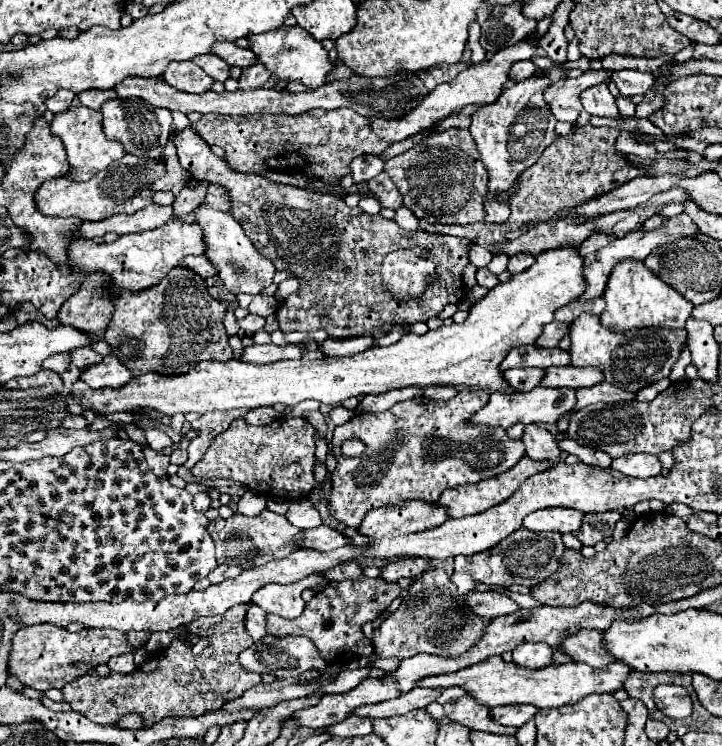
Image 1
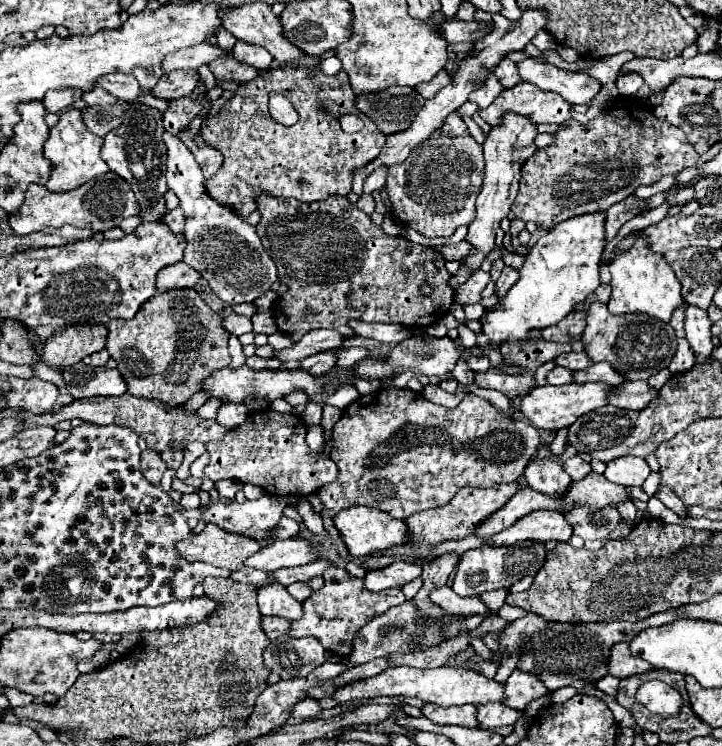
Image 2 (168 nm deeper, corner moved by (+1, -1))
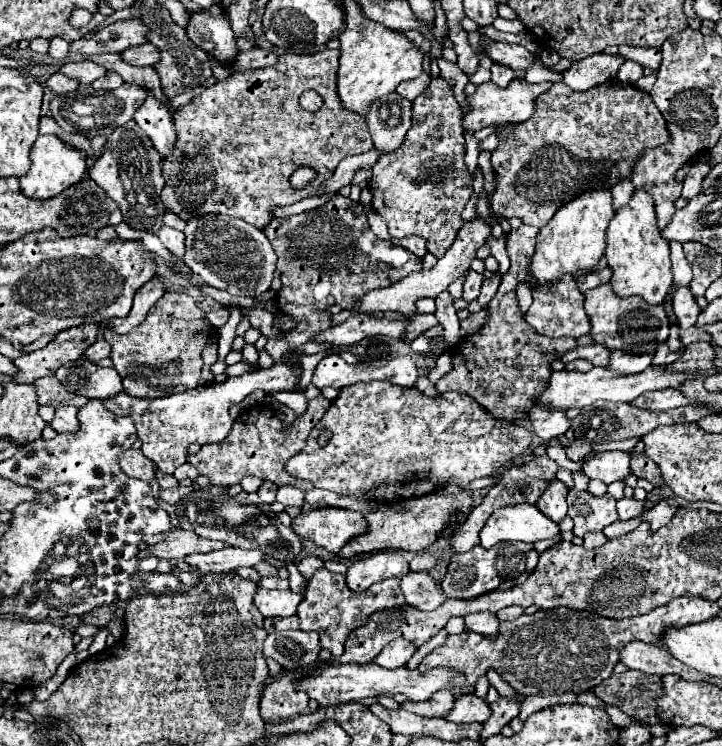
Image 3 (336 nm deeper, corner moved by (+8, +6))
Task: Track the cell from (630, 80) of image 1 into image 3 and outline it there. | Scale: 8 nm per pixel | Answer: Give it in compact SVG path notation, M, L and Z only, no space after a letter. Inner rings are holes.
M626 60L618 72L618 80L622 80L624 84L634 84L640 76L642 76L642 66L638 66L632 60Z

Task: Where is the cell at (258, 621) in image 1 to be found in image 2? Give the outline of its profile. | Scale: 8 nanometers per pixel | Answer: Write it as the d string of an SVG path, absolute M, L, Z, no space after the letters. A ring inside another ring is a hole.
M263 617L263 627L269 639L277 639L285 633L289 633L291 623L287 619L273 619L273 617Z

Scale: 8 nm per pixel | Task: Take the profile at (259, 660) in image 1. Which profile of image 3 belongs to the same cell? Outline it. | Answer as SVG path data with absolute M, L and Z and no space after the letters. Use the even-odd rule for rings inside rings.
M282 630L268 634L262 652L266 658L274 658L284 670L292 670L318 660L320 648L316 632Z

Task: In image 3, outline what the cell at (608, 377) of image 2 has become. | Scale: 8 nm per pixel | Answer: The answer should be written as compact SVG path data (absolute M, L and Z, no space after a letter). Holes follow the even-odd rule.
M612 352L606 370L618 372L618 374L638 374L644 372L652 362L652 356L634 356L626 352Z

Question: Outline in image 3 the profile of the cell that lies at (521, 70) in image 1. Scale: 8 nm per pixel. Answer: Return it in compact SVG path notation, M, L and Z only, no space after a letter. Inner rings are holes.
M492 64L490 70L492 70L492 82L494 82L496 86L500 86L500 88L508 86L510 80L514 78L514 70L512 70L512 68L506 68L506 66L502 66L502 64Z

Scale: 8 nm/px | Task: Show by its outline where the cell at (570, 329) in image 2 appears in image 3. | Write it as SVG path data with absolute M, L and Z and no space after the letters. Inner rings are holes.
M564 276L558 284L552 284L552 286L548 284L546 288L536 288L532 292L532 296L534 296L534 302L524 318L542 336L578 338L578 336L584 336L590 332L590 320L588 320L588 314L584 310L584 294L576 288L576 280L572 276Z

